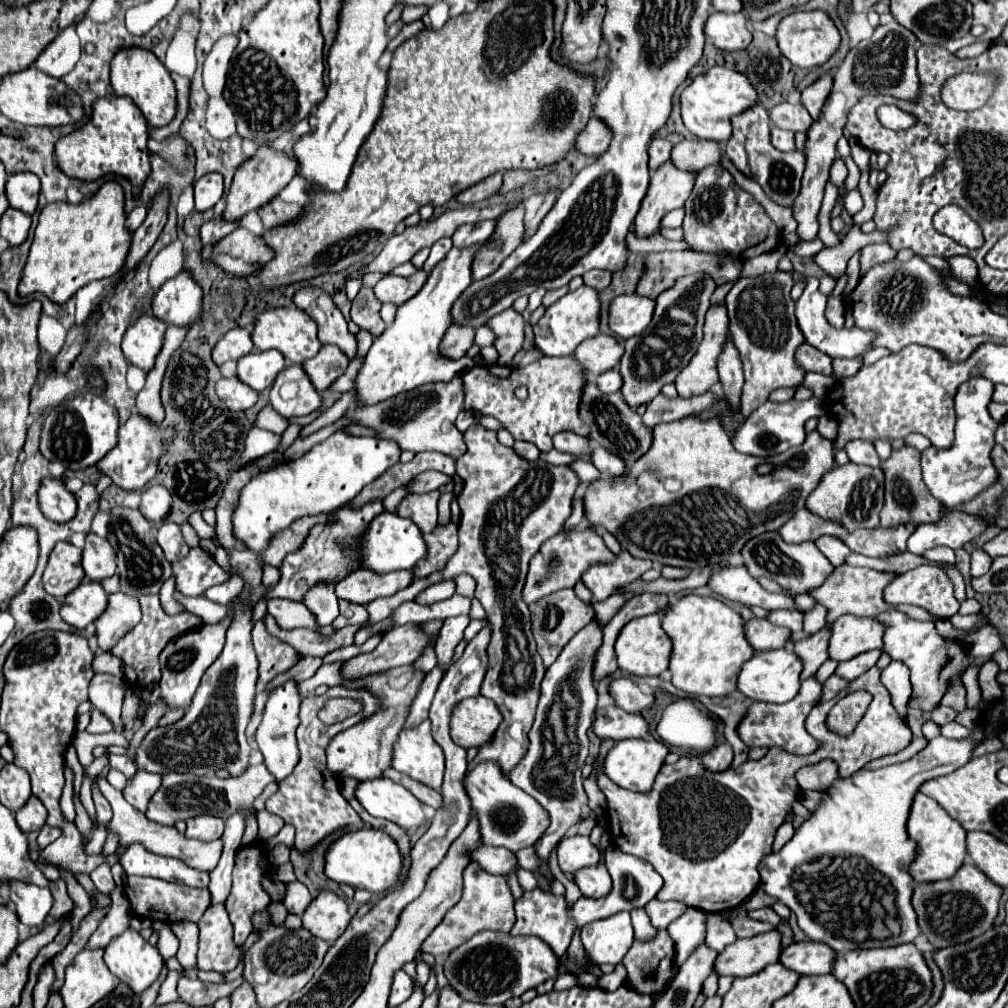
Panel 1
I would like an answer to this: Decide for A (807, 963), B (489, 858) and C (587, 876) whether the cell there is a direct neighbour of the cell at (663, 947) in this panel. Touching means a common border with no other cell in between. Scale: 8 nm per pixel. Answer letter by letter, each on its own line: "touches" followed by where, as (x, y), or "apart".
A: apart
B: apart
C: apart

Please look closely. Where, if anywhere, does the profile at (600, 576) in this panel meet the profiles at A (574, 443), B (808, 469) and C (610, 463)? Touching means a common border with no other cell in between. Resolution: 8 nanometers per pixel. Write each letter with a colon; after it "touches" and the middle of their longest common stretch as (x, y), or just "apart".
A: apart
B: touches (638, 557)
C: apart

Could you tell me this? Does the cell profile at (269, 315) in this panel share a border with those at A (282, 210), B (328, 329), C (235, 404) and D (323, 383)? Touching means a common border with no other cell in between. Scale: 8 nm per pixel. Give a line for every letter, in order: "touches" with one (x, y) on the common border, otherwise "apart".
A: apart
B: touches (312, 321)
C: apart
D: touches (313, 355)

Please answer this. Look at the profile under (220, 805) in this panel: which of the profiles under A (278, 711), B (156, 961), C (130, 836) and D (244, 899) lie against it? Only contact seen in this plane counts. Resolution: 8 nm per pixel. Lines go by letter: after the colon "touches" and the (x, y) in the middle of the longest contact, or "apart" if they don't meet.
A: touches (269, 771)
B: apart
C: touches (157, 821)
D: touches (251, 843)

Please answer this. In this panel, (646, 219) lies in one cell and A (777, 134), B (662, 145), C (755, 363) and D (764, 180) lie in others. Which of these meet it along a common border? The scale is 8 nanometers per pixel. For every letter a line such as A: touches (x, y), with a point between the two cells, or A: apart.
A: apart
B: touches (660, 165)
C: apart
D: apart

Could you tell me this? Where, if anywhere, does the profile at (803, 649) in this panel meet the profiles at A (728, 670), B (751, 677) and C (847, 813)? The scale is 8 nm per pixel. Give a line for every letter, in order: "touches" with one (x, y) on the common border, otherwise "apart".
A: apart
B: touches (800, 661)
C: apart

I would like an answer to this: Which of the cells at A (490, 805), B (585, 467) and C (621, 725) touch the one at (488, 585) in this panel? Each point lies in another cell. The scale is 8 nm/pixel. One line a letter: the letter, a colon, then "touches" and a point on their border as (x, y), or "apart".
A: touches (490, 760)
B: touches (577, 476)
C: apart

